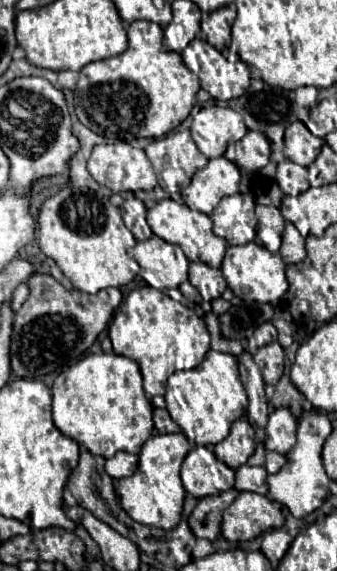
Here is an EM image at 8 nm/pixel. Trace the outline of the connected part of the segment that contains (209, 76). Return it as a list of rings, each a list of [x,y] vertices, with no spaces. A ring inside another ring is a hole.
[[[193,39],[181,56],[185,65],[201,79],[201,89],[217,101],[241,97],[249,89],[249,67],[243,61],[227,61],[215,47],[201,39]]]

